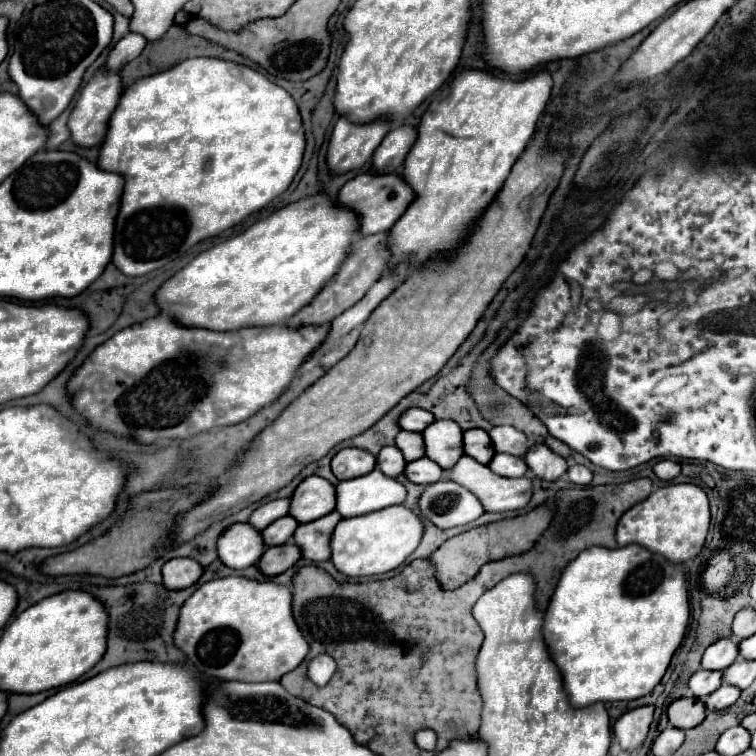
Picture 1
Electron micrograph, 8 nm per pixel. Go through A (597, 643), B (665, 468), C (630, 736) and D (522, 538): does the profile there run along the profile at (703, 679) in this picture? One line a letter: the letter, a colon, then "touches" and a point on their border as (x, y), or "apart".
A: apart
B: apart
C: apart
D: apart

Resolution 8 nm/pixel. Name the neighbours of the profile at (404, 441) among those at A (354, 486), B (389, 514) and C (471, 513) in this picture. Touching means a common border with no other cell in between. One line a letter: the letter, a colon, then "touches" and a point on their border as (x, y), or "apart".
A: apart
B: apart
C: apart

